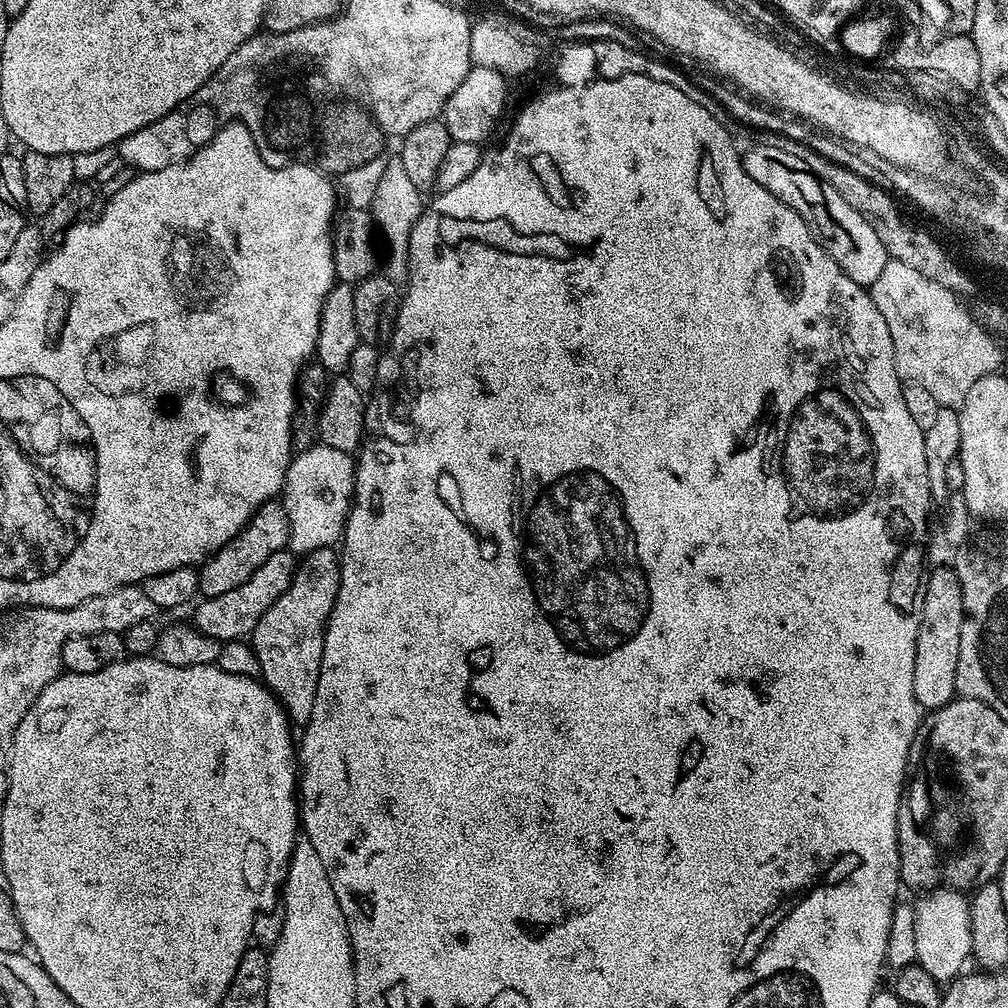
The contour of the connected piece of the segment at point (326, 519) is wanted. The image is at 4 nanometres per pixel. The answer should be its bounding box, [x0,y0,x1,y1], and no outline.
[282,442,356,554]

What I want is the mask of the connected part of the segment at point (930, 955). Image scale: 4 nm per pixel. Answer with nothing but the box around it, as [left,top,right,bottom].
[914,890,972,982]

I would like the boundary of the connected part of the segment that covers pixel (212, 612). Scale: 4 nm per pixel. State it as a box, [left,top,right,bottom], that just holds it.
[190,551,297,642]

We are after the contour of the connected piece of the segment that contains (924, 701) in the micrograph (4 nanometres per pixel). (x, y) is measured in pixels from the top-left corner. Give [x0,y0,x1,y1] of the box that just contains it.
[914,567,964,710]

